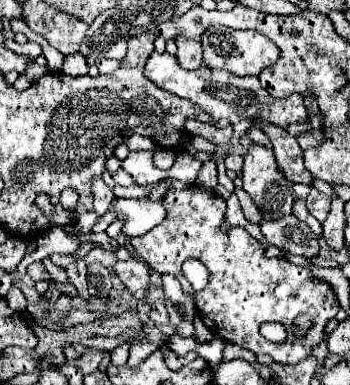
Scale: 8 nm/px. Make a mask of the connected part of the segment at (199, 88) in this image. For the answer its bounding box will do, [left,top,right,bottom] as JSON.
[144,52,308,130]

